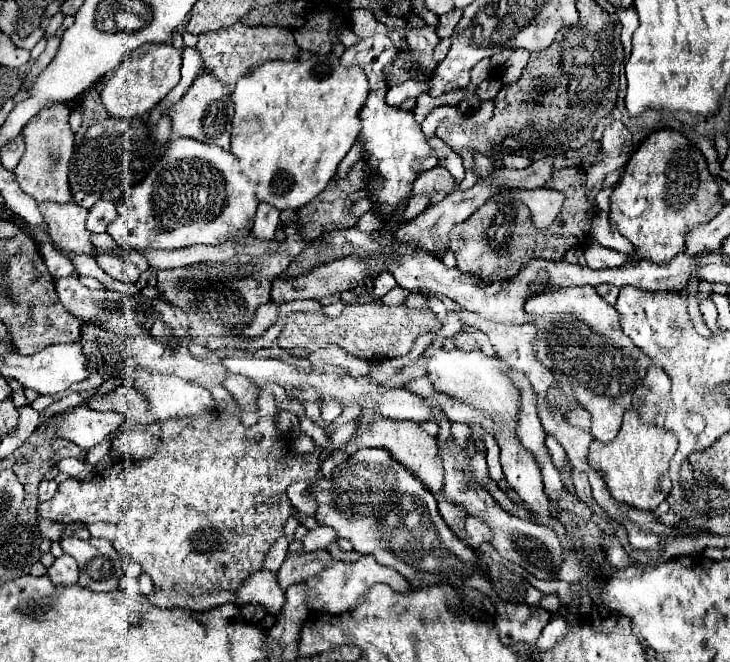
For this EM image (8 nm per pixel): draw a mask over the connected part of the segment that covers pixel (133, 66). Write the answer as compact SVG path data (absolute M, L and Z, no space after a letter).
M169 43L141 45L115 69L111 79L105 83L101 91L101 103L105 105L105 111L117 119L133 121L137 117L145 117L179 83L179 69L181 49L175 49Z

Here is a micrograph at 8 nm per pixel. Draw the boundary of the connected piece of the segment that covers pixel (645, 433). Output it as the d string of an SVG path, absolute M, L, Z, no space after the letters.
M627 409L621 431L611 443L593 441L587 453L589 465L603 475L613 499L637 509L653 511L671 491L669 461L677 451L677 437L657 425L643 423L635 409Z

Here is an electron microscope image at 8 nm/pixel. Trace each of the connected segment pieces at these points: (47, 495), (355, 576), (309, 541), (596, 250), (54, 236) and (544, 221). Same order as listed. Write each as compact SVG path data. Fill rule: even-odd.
M41 481L38 490L39 503L50 500L55 495L55 489L57 489L55 481Z
M363 555L353 563L335 561L331 567L323 569L319 575L307 579L305 583L307 583L307 607L313 613L325 611L325 613L331 613L331 615L339 615L343 611L353 609L357 605L357 599L361 595L365 595L377 583L387 583L387 585L391 585L391 589L395 589L399 593L405 593L409 589L409 583L401 573L397 573L391 567L379 565L373 555Z
M319 525L317 529L307 531L307 535L303 539L305 539L303 541L305 551L319 551L319 549L327 549L327 545L337 539L337 533L331 527Z
M597 241L589 243L583 251L583 257L587 259L587 265L591 269L607 269L607 267L619 267L627 261L627 255L619 253L619 251L613 251L613 249L607 249L607 247L601 247Z
M43 203L39 205L43 217L49 223L49 237L53 245L63 253L75 255L93 255L95 247L91 243L91 233L85 227L87 209L77 203Z
M541 187L541 189L511 189L511 191L501 191L501 195L507 199L525 203L531 211L531 219L537 229L547 229L559 215L563 201L565 201L563 193L559 193L555 189L545 189L545 187Z

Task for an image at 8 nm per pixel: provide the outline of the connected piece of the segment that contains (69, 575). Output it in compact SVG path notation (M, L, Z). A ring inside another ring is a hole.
M65 553L59 559L55 559L55 563L49 567L47 573L55 585L73 585L79 579L77 561Z

